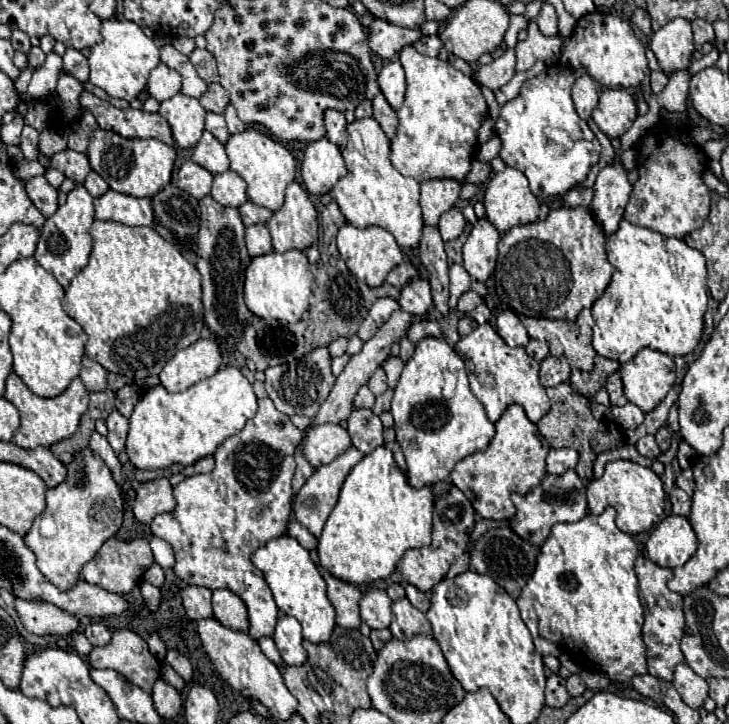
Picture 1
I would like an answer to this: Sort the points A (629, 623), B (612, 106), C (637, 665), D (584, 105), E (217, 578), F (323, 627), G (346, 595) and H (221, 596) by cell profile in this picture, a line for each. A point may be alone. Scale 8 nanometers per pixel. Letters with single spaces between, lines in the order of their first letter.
A C
B
D
E
F
G
H

